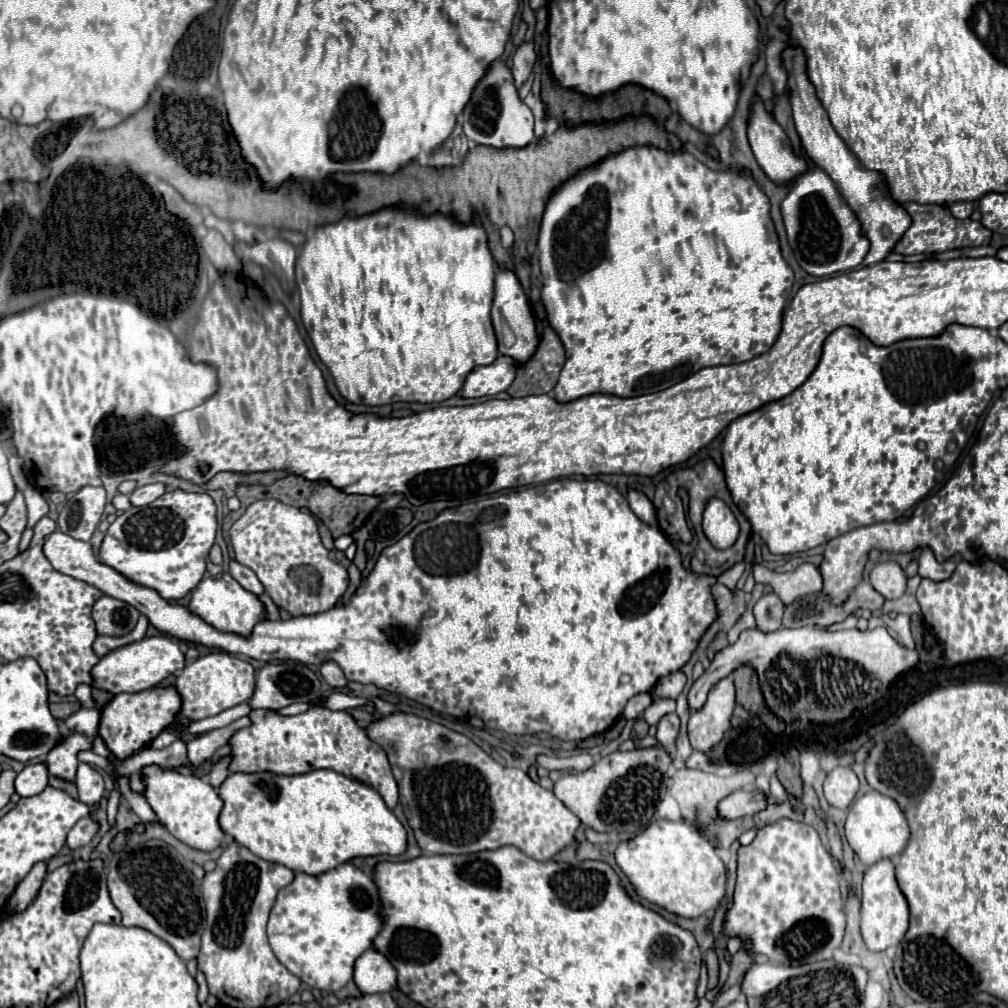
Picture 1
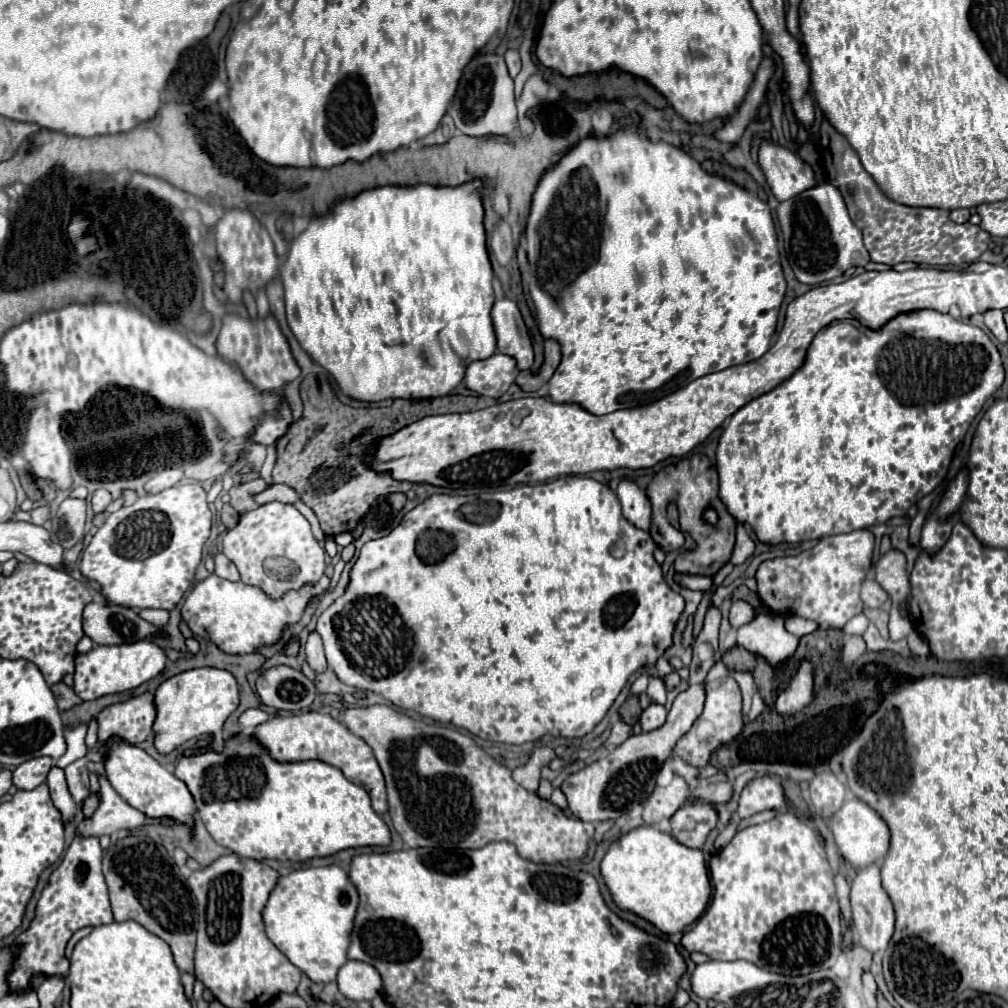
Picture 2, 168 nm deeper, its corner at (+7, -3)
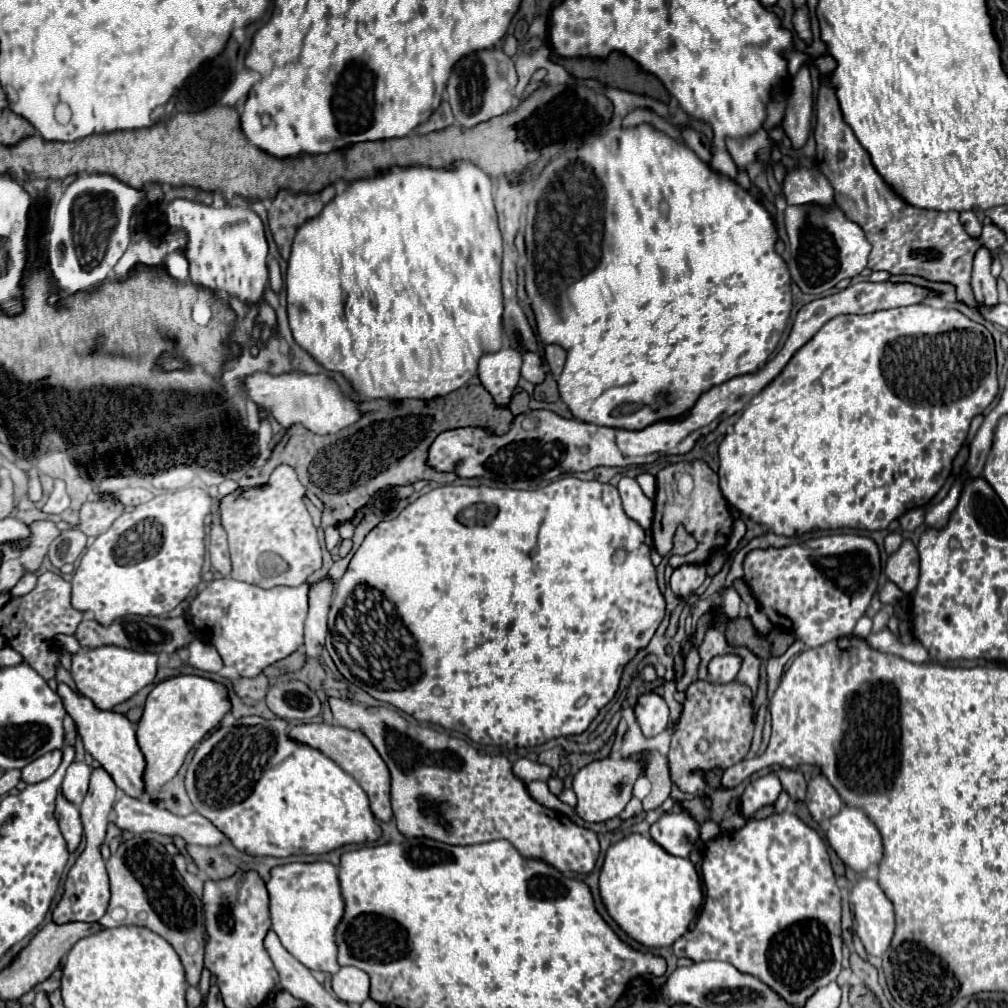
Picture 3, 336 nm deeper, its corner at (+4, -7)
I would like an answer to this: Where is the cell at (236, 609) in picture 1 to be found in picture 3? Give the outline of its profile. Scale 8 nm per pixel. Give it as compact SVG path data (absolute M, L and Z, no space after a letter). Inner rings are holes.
M216 578L190 602L188 618L196 634L218 650L224 666L234 666L240 676L250 678L302 646L308 590L310 584L306 582L296 588L276 586L264 590L234 578Z

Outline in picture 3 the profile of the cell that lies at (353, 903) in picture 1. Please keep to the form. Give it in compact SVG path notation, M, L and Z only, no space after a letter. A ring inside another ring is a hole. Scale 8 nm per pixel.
M314 862L314 864L286 864L272 868L272 878L266 882L268 894L270 894L270 916L272 916L272 930L278 934L282 946L308 970L328 972L336 974L340 970L340 964L336 962L336 926L340 924L340 918L344 916L344 898L340 892L340 880L338 880L338 868L330 862Z

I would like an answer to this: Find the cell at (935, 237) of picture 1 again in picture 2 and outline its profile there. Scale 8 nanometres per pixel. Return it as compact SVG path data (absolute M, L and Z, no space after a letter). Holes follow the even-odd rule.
M827 118L819 126L819 154L827 172L829 182L839 188L849 216L863 232L865 248L873 262L895 266L899 262L915 262L927 266L961 266L977 262L979 256L989 248L991 234L973 224L955 224L949 218L949 210L939 208L911 208L897 204L879 190L871 174L865 172L857 152L851 148L847 138L839 134Z

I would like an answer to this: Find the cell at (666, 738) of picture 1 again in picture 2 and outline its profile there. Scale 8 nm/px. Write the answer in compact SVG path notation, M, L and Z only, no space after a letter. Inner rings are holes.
M651 702L643 712L641 712L641 728L645 732L649 730L655 730L655 728L661 728L665 724L665 718L667 718L667 710L663 704L657 704L657 702Z

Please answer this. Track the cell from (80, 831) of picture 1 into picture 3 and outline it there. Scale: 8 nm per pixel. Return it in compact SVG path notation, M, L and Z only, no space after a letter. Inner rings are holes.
M122 796L114 804L114 812L116 812L114 824L126 832L134 832L134 834L156 832L156 834L164 834L164 836L182 836L188 844L200 844L200 846L216 846L224 840L224 834L212 822L208 822L204 816L200 816L198 812L194 812L190 816L176 816L170 810L158 808L146 800L136 800L130 796Z

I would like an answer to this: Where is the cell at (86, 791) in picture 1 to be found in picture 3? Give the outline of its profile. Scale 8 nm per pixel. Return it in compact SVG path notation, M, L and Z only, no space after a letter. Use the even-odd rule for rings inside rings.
M72 762L68 766L68 772L64 776L64 782L62 782L60 790L72 804L76 804L76 806L82 804L84 794L88 792L90 774L92 774L92 768L86 766L84 762Z

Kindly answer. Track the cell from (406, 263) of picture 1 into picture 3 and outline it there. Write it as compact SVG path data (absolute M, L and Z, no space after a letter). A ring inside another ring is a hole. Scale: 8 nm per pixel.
M456 162L454 170L434 170L424 166L392 168L378 178L352 182L344 192L334 196L318 218L300 226L292 243L285 277L287 313L290 330L298 346L314 356L326 370L340 372L362 398L420 398L430 400L462 388L478 368L482 354L502 348L502 286L500 286L502 238L492 202L492 180L470 162Z

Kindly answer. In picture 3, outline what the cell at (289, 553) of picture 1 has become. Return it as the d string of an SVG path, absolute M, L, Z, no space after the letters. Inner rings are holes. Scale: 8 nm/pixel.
M282 464L272 472L266 488L238 488L222 498L220 514L222 514L222 526L228 534L230 558L232 558L230 578L256 584L260 588L300 586L308 580L312 572L322 568L322 548L318 542L316 526L312 524L312 518L304 504L304 492L306 488L300 484L296 472L290 466Z

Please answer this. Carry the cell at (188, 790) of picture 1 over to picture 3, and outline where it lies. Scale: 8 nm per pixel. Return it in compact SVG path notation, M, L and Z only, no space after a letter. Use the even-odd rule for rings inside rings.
M66 684L58 686L58 694L64 702L66 712L74 718L74 722L78 726L78 732L82 736L86 752L90 752L100 762L100 766L112 776L114 784L122 792L126 792L132 798L146 796L146 788L144 788L146 758L144 758L144 754L136 742L136 730L130 724L130 720L124 714L116 714L116 712L108 712L108 710L106 712L96 710L88 698L74 694Z

